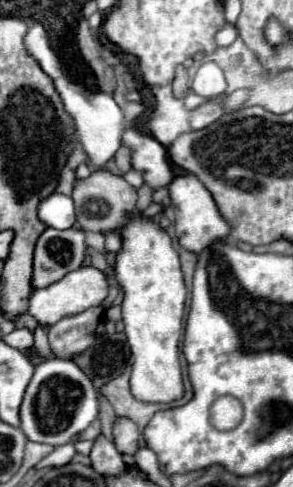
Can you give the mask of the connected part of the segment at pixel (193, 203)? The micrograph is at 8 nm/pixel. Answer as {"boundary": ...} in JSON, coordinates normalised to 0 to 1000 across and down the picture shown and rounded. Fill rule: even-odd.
{"boundary":[[[659,355],[597,363],[577,380],[577,396],[584,396],[590,429],[597,429],[597,483],[638,515],[686,520],[727,495],[782,491],[788,466],[775,462],[775,454],[761,454],[761,446],[747,446],[747,433],[734,429],[734,413],[720,396],[706,396],[706,384]]]}

